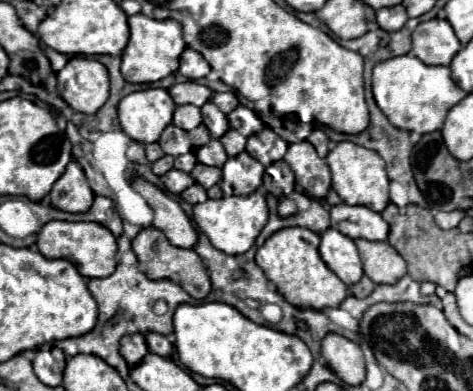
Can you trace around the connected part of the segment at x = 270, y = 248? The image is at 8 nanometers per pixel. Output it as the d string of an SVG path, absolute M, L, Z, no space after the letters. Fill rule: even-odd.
M283 228L269 236L255 254L257 266L277 286L277 292L293 306L323 310L335 308L347 298L347 286L327 268L319 256L319 240L319 234L307 228Z

